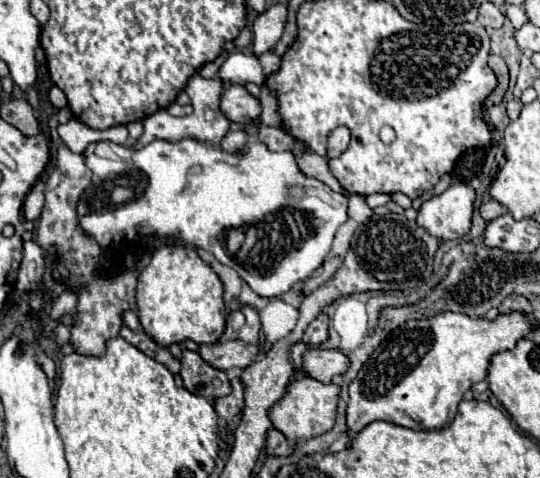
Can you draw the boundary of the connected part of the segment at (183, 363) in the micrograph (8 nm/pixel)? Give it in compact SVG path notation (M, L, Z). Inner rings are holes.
M182 350L182 358L180 358L180 376L184 380L184 388L192 394L204 396L208 400L214 400L218 396L226 396L230 394L230 382L226 378L226 372L216 370L212 366L208 366L198 352L190 352L190 350ZM220 378L220 388L216 388L212 382Z

